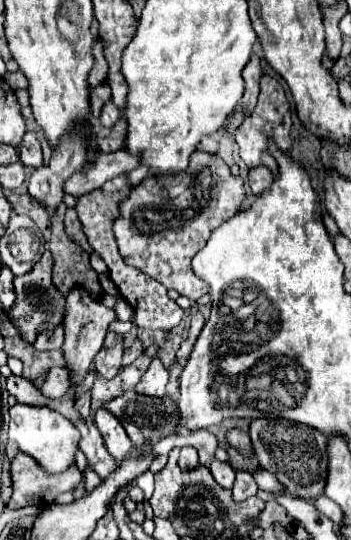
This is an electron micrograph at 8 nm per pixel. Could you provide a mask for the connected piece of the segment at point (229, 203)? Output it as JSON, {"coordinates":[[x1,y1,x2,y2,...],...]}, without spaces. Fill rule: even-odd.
{"coordinates":[[195,150,185,172,179,172,177,176,165,176,165,180,153,180,153,176,149,176,131,190,129,198,121,204,121,216,115,220,113,226,119,252,129,266,139,268,153,280,161,282,165,288,173,288,179,294,187,296,191,302,195,302,209,292,209,284,193,274,191,256,201,250,201,246,209,240,209,234,219,224,223,224,225,220,233,218,237,212,243,210,245,200,247,194,245,194,243,178,233,176,221,156]]}

